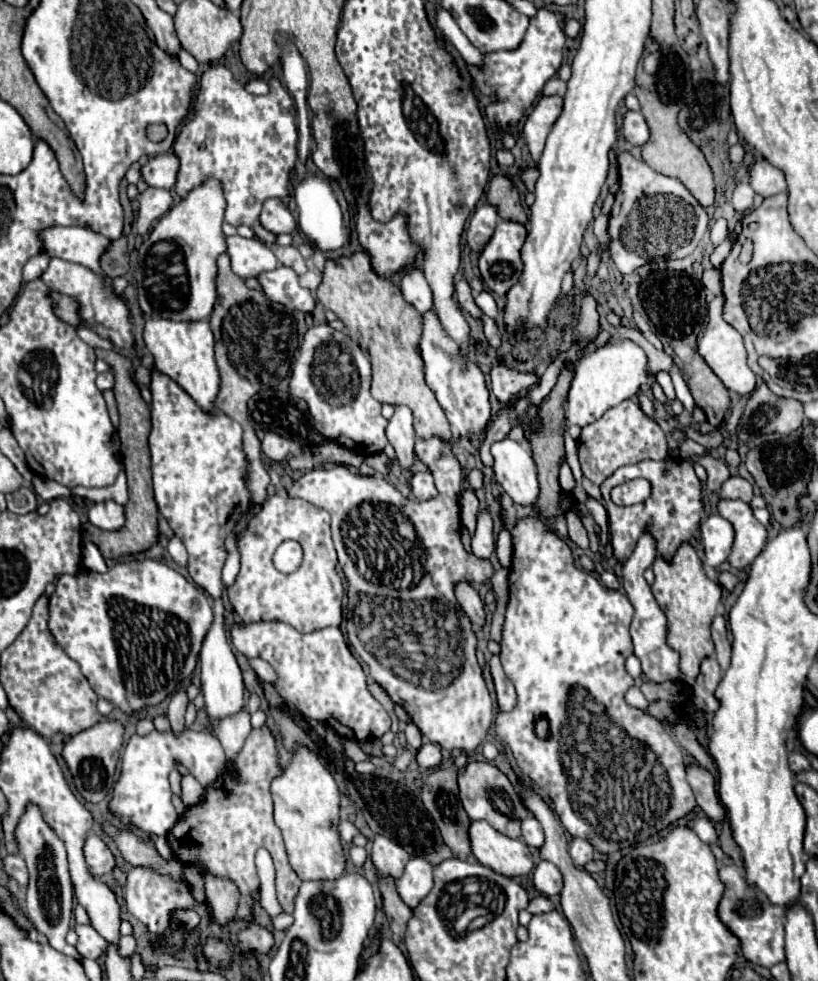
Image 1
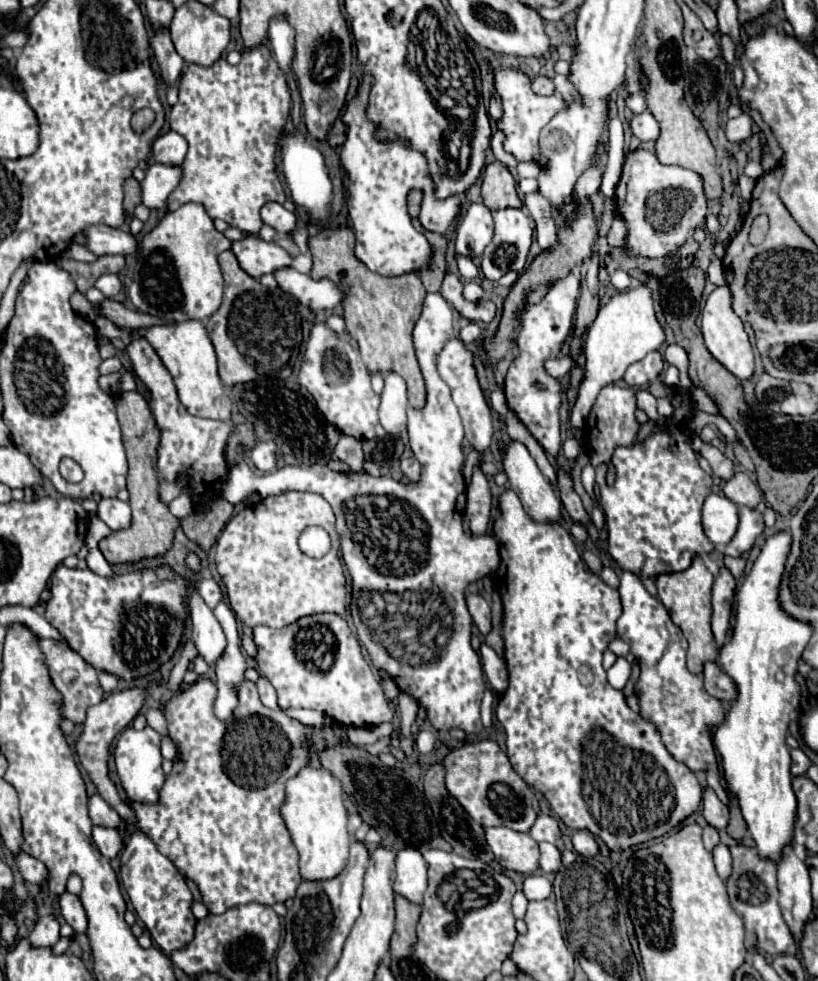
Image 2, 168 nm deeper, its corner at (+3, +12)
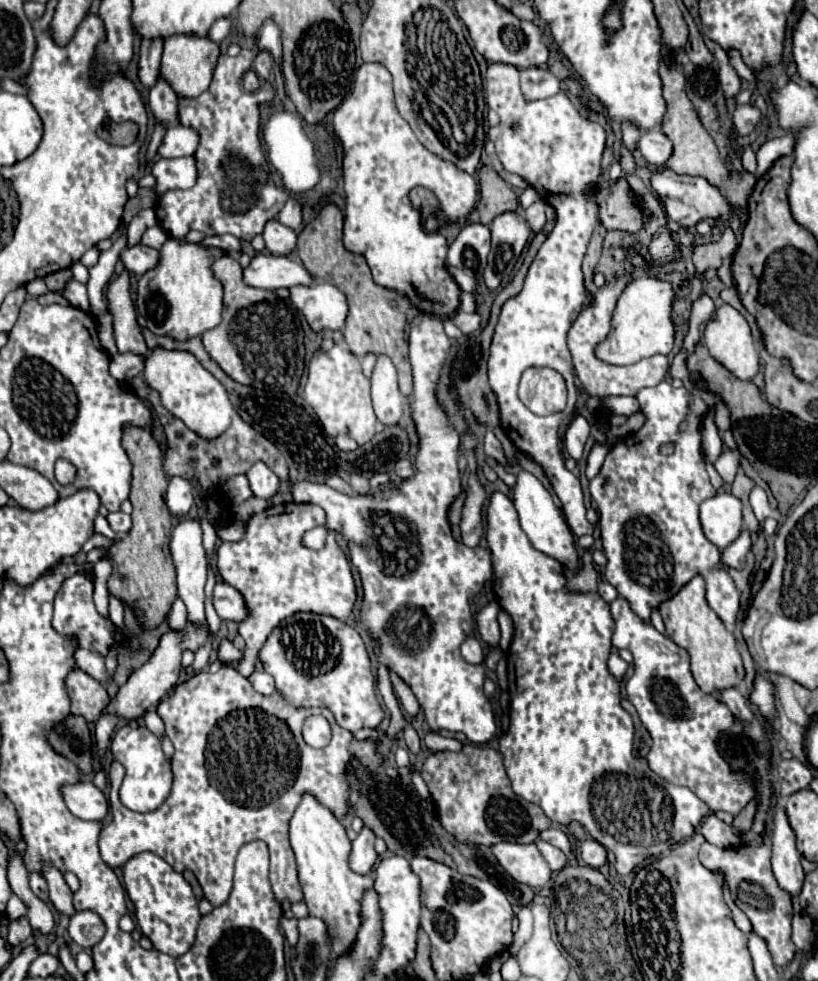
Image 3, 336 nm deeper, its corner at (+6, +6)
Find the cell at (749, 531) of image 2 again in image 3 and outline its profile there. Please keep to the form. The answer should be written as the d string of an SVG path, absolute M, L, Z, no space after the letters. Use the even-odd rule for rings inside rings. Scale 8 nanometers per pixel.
M742 529L740 537L722 551L722 563L726 567L742 569L744 563L746 563L746 553L748 551L750 551L750 531L748 529Z

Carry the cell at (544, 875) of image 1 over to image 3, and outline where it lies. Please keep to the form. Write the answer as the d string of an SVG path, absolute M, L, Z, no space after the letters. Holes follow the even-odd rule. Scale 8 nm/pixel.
M536 841L536 845L538 845L542 857L546 859L548 867L550 867L552 871L560 871L560 869L566 865L566 855L564 855L558 847L554 847L554 845L546 843L546 841Z

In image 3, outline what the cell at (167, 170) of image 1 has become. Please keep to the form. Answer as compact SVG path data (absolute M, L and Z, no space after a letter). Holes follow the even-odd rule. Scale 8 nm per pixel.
M180 123L168 127L162 145L158 147L158 155L164 159L178 159L194 155L198 147L198 133Z

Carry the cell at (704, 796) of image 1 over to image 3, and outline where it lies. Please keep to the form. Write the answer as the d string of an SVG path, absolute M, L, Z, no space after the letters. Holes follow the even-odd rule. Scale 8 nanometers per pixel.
M710 813L704 819L700 833L706 837L708 843L712 843L716 847L736 847L736 845L740 845L740 837L734 835L732 827L726 825L724 821L720 821L714 813Z

